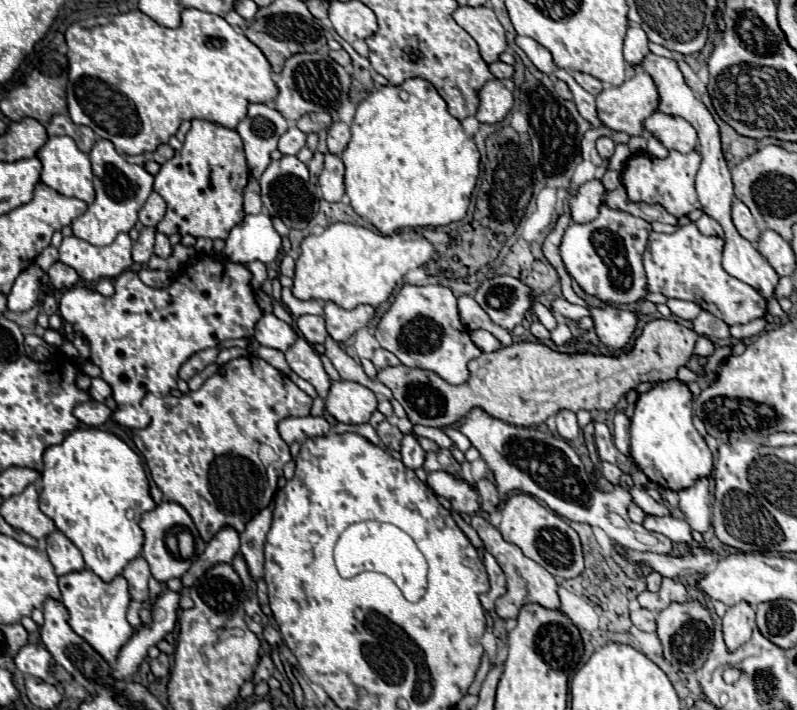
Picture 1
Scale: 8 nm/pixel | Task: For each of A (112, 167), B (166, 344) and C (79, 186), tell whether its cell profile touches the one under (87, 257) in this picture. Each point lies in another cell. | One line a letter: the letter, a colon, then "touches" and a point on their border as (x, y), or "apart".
A: touches (98, 245)
B: touches (123, 271)
C: apart

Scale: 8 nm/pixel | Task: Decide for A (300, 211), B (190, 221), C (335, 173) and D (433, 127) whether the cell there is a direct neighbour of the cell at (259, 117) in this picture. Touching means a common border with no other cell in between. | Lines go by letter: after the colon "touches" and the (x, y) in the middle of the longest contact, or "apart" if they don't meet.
A: touches (265, 170)
B: touches (244, 152)
C: apart
D: apart

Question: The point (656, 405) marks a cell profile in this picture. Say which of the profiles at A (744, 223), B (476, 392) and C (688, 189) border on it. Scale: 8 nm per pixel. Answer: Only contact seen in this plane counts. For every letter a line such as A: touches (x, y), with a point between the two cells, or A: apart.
A: apart
B: touches (665, 380)
C: apart

